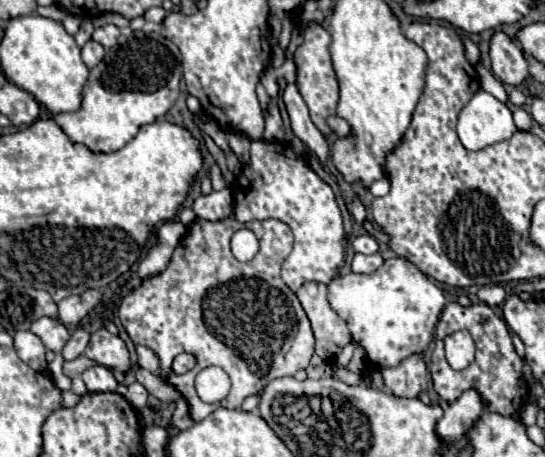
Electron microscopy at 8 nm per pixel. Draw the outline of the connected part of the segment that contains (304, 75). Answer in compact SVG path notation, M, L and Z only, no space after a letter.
M312 21L304 29L304 43L294 51L294 63L298 67L298 77L296 77L298 91L300 91L302 99L306 101L306 105L310 109L310 117L312 117L314 125L322 131L322 135L332 133L326 119L330 115L336 115L336 103L338 103L338 81L336 81L336 73L332 69L328 49L330 49L330 33L326 31L326 27Z

